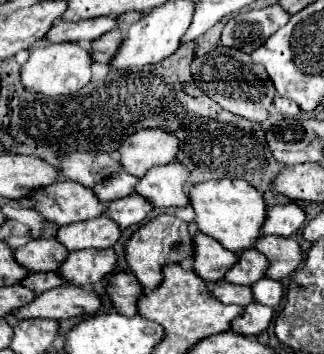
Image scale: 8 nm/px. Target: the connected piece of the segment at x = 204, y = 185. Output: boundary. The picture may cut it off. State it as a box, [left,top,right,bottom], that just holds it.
[188,178,266,252]

